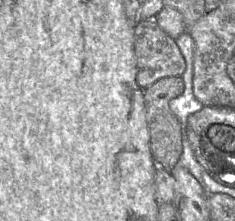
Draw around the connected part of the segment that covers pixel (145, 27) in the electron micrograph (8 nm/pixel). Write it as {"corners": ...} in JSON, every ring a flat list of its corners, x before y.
{"corners":[[155,20,138,21,134,33,134,54,136,59,136,82,144,90,160,79,182,77,185,71,184,58,175,41,165,34]]}

